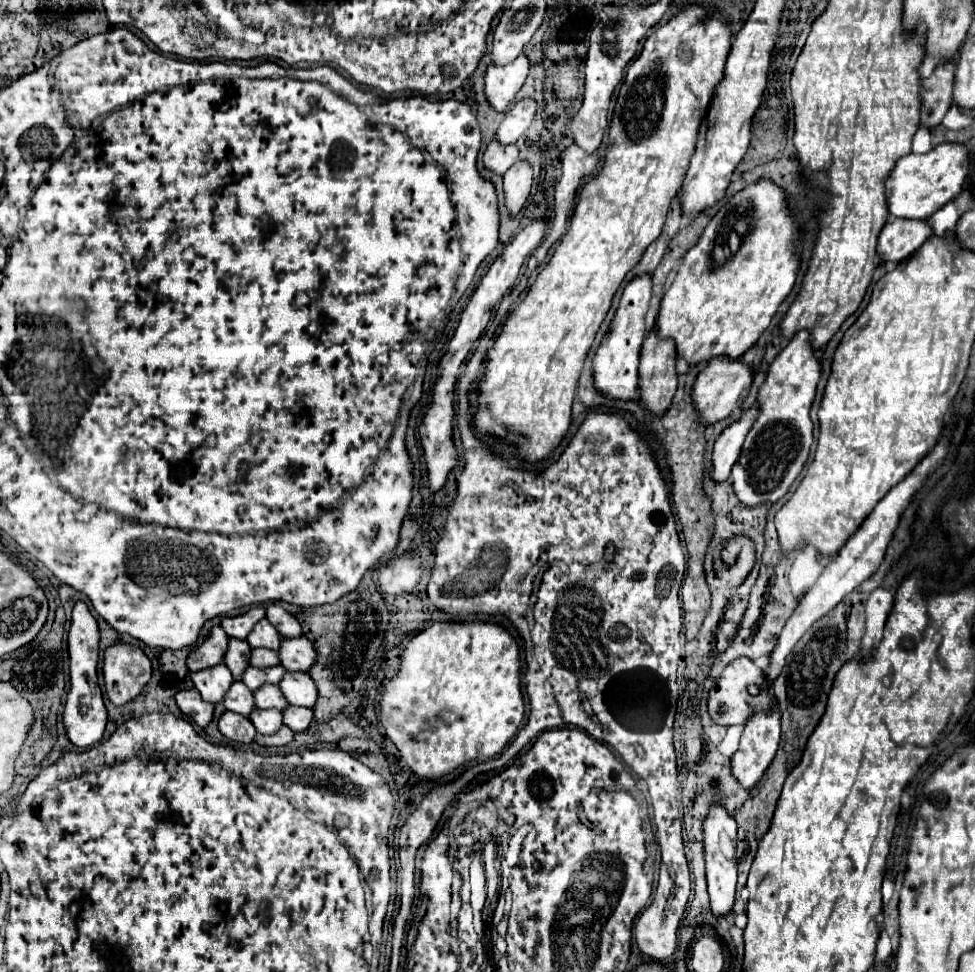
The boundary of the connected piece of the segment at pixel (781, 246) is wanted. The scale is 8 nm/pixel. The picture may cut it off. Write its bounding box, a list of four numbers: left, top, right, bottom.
[657,178,801,364]

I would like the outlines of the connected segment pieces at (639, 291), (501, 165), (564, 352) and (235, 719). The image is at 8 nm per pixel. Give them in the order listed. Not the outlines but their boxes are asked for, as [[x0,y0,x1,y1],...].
[[593,274,651,400],[483,138,519,176],[473,2,731,460],[219,712,257,742]]

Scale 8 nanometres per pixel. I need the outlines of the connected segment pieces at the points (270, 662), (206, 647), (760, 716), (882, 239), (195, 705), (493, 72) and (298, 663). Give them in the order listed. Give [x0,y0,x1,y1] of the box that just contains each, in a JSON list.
[[251,648,279,668],[187,626,229,672],[731,712,781,788],[877,218,933,262],[175,688,213,728],[485,54,529,112],[279,636,317,672]]

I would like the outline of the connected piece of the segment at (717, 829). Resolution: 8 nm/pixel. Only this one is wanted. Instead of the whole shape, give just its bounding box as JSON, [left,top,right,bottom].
[705,806,737,918]

